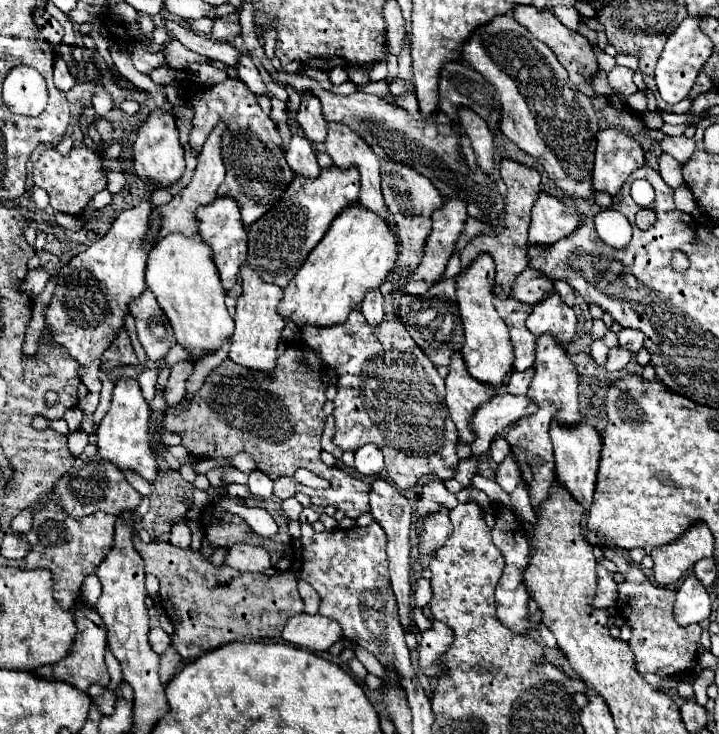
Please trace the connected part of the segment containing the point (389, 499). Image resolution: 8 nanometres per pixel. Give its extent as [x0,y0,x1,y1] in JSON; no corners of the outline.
[370,478,412,628]

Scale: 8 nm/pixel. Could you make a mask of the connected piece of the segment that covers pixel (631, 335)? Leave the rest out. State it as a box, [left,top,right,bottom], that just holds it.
[618,330,644,352]

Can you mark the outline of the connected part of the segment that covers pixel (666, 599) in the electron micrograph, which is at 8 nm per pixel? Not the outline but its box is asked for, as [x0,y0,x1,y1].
[604,546,702,674]

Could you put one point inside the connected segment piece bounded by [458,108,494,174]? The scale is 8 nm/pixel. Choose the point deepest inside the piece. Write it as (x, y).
(477, 130)

